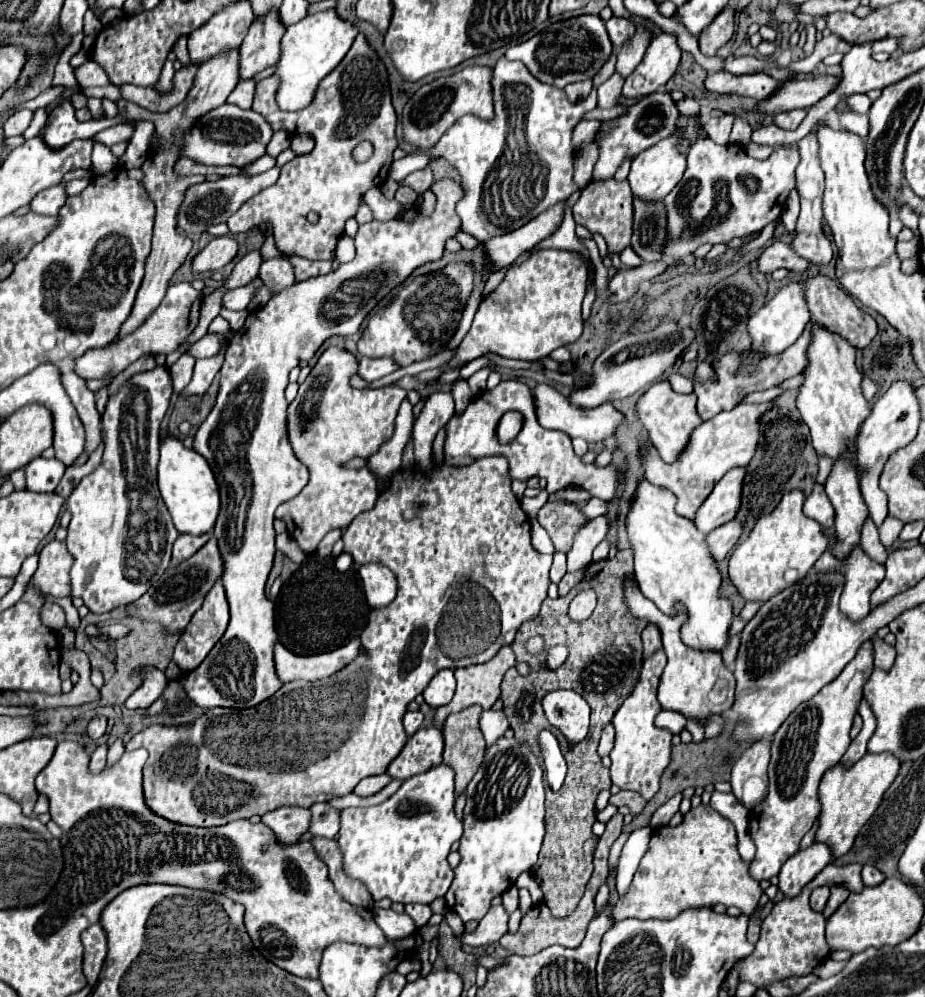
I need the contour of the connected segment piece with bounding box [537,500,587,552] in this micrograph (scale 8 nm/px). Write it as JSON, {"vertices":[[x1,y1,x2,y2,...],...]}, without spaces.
{"vertices":[[549,500,537,516,539,524,549,532,555,550,559,552,567,552,573,544,573,534,577,532,577,528,587,520,581,510,573,504,567,502,557,502,557,500]]}

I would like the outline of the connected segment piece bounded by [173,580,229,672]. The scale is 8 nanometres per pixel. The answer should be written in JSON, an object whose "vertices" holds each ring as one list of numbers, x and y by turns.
{"vertices":[[217,580,213,584,213,588,207,592,203,606,195,612,195,616,191,618,187,628,181,632,181,638,179,638,179,642,175,646,173,660,181,668,181,672,191,672,205,660,205,656,211,652,211,648,217,644,217,640,227,630,227,622,229,622,229,606,227,606,223,584,221,584,221,580]]}

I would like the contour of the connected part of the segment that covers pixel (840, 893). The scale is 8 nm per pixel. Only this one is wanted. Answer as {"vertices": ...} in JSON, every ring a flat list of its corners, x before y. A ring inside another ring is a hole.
{"vertices":[[831,886,831,896,829,896,829,902,823,910,825,918,829,918,839,908,839,904,843,904,847,900,847,894,849,894,849,890,845,886]]}

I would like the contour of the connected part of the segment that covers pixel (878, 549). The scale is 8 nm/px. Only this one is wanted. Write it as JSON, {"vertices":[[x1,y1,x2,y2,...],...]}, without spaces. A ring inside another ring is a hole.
{"vertices":[[867,518,861,528,861,548,865,550,865,554,869,558,873,558,879,564,885,564,885,560,889,556,885,546,879,542,879,532,877,532,877,526,873,524,871,518]]}

